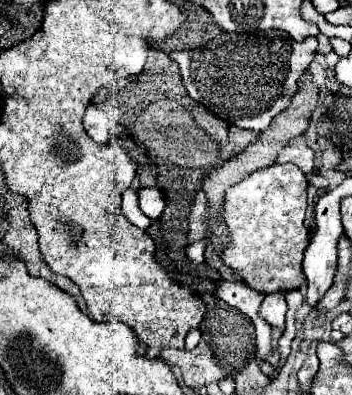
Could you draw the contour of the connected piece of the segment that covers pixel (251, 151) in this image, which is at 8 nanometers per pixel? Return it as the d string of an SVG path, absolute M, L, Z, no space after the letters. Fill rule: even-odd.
M306 71L306 73L300 77L300 81L298 81L298 91L296 91L296 95L290 99L290 105L288 105L282 113L278 113L278 115L274 117L274 121L270 123L270 127L268 127L266 131L258 133L258 139L256 139L246 151L238 153L236 157L232 157L230 161L226 161L222 167L212 169L210 173L206 173L206 177L202 179L200 191L206 193L206 199L208 199L208 205L210 205L208 211L212 211L212 213L218 215L218 213L220 213L220 207L222 207L224 191L226 191L228 187L232 187L234 183L242 181L242 177L250 175L250 173L256 171L256 169L262 169L262 167L272 165L272 163L276 161L280 149L284 149L290 139L294 139L296 135L302 135L302 133L306 131L308 121L310 121L310 113L312 113L312 109L316 107L316 101L318 101L318 87L314 87L312 75Z

